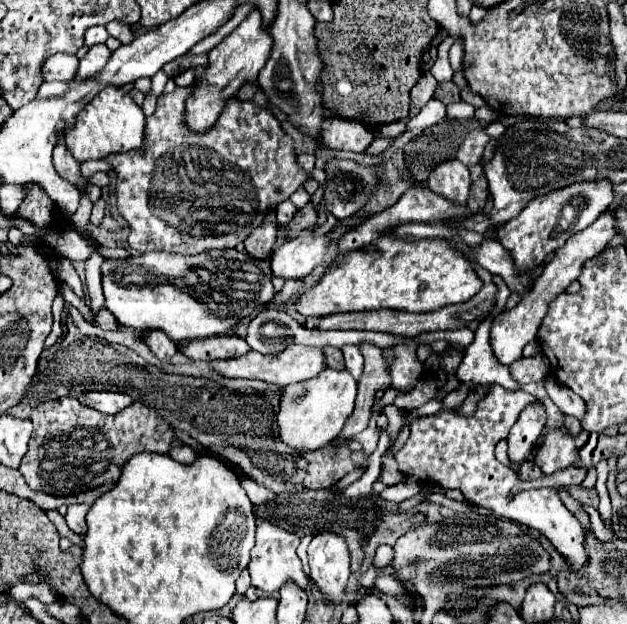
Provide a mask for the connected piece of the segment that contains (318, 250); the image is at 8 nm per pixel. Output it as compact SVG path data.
M299 235L287 243L283 243L271 255L271 275L281 279L301 279L309 275L321 261L327 251L329 237L311 237Z

